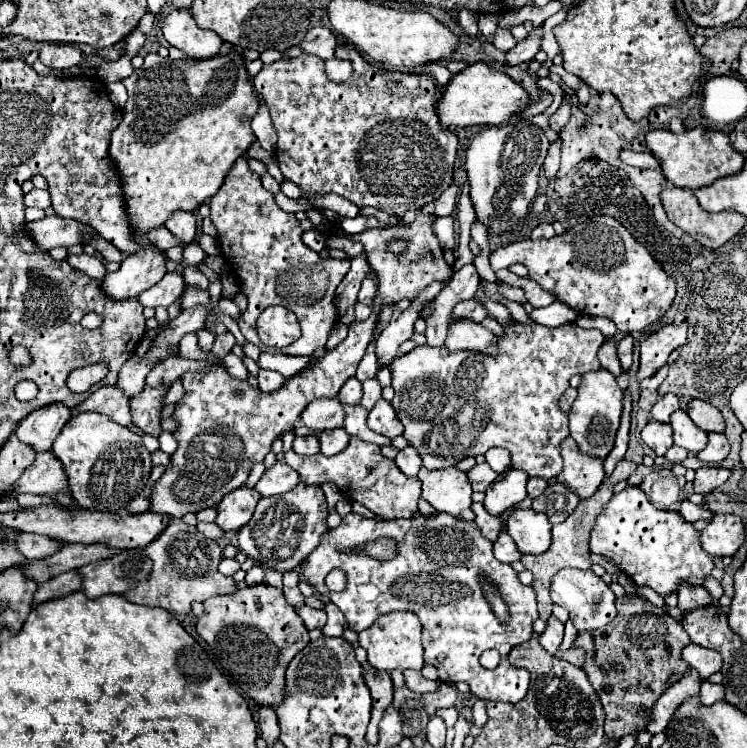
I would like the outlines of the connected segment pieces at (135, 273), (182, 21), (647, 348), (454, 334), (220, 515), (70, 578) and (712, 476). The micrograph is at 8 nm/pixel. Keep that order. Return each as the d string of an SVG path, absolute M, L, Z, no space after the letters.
M153 245L151 249L145 249L137 255L129 255L121 263L119 271L105 275L101 281L103 293L107 293L111 301L127 301L139 297L167 273L165 259L165 253Z
M175 9L163 19L163 35L169 45L179 47L187 57L213 57L223 41L217 33L199 29L189 9Z
M681 323L679 327L667 325L661 331L649 335L639 347L641 363L639 363L637 379L643 381L643 379L655 375L667 363L671 351L675 351L677 347L681 347L685 343L685 337L687 337L687 323Z
M455 321L449 325L445 347L451 351L477 351L485 355L497 355L497 337L483 325L473 321Z
M239 487L223 497L223 501L217 505L217 519L215 523L223 531L237 531L241 529L253 515L257 501L261 495L255 489Z
M73 569L73 571L65 571L45 583L39 585L37 593L35 593L35 603L43 603L47 599L53 599L53 597L63 597L67 593L73 593L73 591L81 591L81 583L83 583L83 577L79 577L79 571Z
M703 467L703 469L697 469L695 471L695 481L693 481L695 493L707 495L707 493L715 491L717 487L721 487L729 477L731 477L731 471L723 469L723 467Z

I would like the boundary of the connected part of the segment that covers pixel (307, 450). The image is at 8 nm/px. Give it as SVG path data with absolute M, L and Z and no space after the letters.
M315 435L295 437L293 451L299 455L315 455L315 453L319 453L319 439Z

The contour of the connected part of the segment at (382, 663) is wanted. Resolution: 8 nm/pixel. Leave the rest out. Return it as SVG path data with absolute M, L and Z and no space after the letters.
M393 611L381 615L369 629L359 633L359 645L367 651L367 661L371 667L379 671L405 671L405 669L421 669L423 667L423 647L421 647L421 621L415 613Z

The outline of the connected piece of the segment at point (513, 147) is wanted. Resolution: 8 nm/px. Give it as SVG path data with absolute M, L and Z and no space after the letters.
M507 123L483 129L467 149L467 177L477 219L493 233L513 233L529 215L549 139L533 123Z

